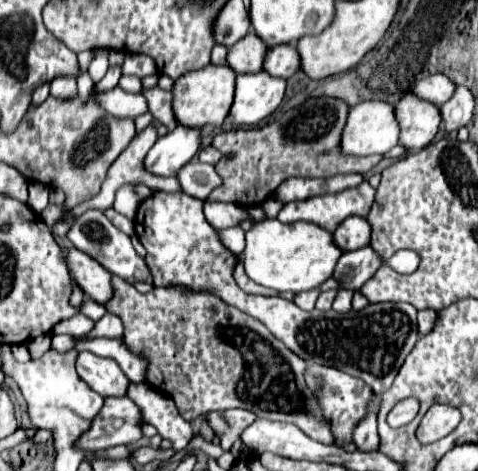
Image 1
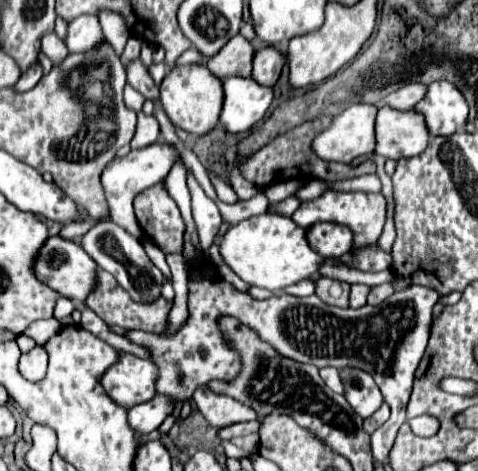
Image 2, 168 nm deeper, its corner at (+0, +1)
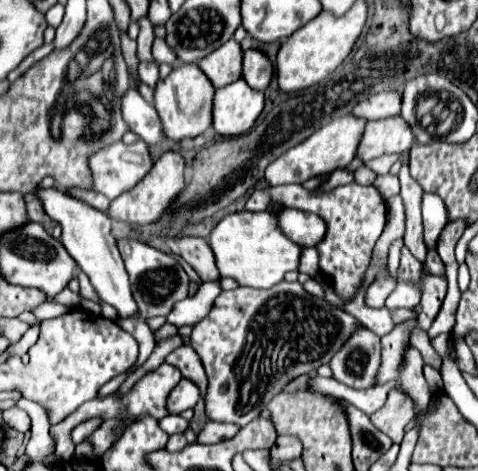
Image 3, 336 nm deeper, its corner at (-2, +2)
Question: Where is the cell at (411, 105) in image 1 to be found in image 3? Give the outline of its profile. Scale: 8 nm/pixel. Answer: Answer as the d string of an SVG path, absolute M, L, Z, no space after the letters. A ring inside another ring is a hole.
M388 117L380 121L368 121L364 137L358 147L358 157L366 163L380 155L406 153L414 145L412 127L400 117Z

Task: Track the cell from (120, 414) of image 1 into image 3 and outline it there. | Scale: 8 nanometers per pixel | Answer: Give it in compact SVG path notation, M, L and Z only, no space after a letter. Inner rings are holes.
M182 379L180 385L176 385L176 389L172 389L172 393L168 395L168 413L170 415L180 415L186 409L192 409L200 399L200 391L198 387L188 381Z

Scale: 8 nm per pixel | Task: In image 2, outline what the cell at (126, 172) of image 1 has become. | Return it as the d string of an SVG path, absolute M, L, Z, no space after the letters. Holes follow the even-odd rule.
M140 112L138 114L138 128L136 128L136 134L134 134L130 146L132 148L143 148L154 144L158 138L160 138L160 126L158 126L156 118Z

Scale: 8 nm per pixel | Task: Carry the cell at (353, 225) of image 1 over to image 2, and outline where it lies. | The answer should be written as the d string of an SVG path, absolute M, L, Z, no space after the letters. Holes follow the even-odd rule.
M316 222L306 228L306 240L312 250L320 256L340 258L346 254L346 246L350 246L350 232L346 226L334 226L330 222Z

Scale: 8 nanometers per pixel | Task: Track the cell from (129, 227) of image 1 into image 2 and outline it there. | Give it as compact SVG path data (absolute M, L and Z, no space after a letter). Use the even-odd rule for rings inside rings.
M85 220L77 223L67 223L63 225L59 235L65 239L74 240L82 237L90 228L92 228L97 221Z

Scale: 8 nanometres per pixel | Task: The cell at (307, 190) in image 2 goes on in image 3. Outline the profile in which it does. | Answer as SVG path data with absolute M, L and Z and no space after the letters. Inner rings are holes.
M366 165L361 166L355 171L354 182L361 185L371 185L376 180L376 174Z

